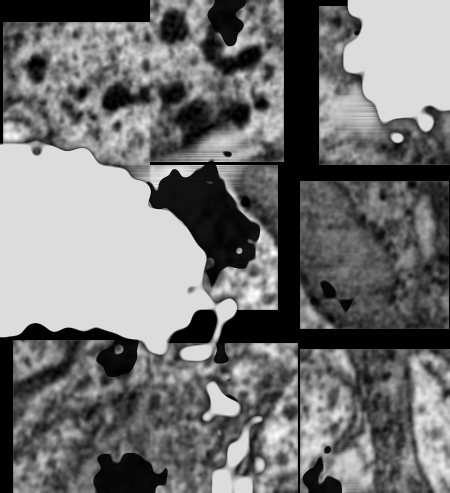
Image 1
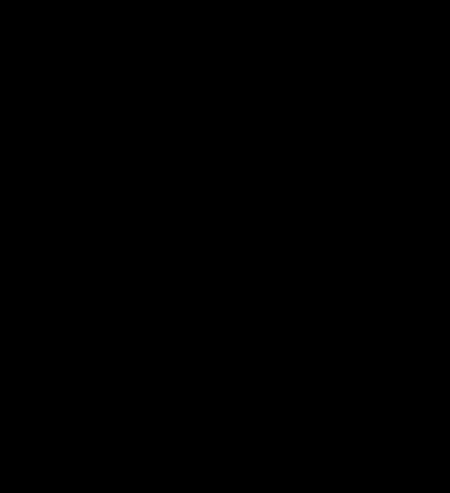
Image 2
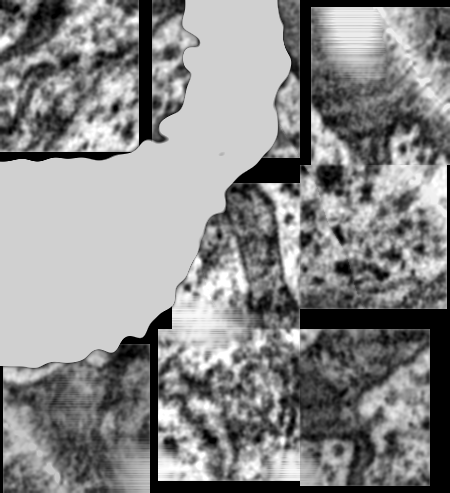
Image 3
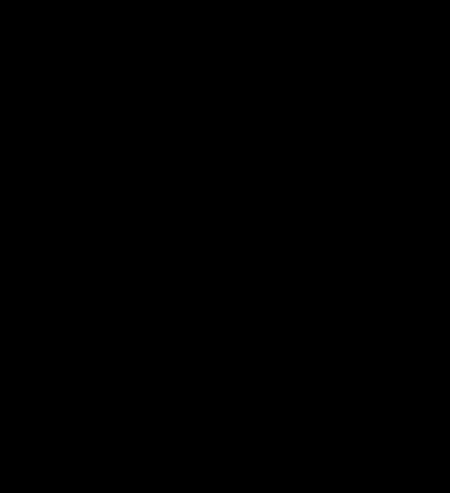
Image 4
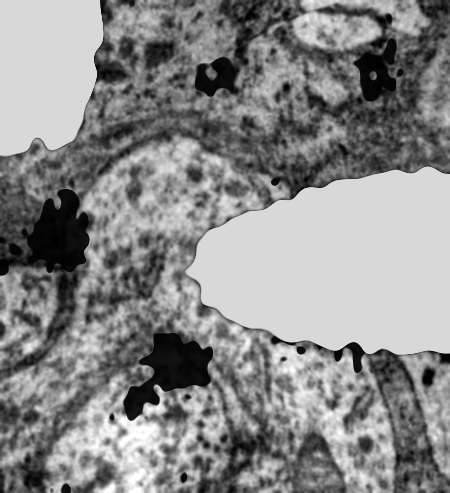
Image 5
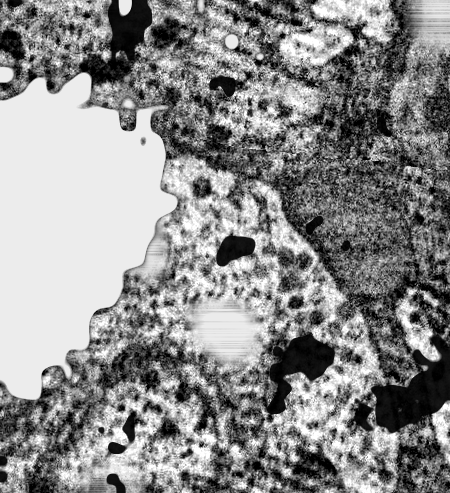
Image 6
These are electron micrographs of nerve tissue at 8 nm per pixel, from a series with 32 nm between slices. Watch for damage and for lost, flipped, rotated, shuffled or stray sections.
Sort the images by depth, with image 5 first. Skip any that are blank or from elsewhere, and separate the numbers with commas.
5, 6, 3, 1

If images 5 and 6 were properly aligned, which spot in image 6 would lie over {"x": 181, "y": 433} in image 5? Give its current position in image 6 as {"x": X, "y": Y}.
{"x": 170, "y": 448}

